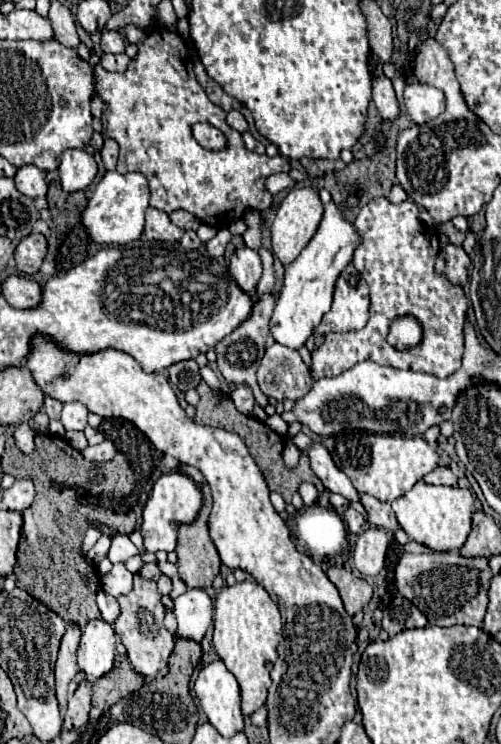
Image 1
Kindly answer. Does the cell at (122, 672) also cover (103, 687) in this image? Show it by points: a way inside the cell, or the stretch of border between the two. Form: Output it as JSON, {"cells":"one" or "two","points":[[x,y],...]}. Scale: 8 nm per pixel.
{"cells":"one","points":[[115,683]]}

